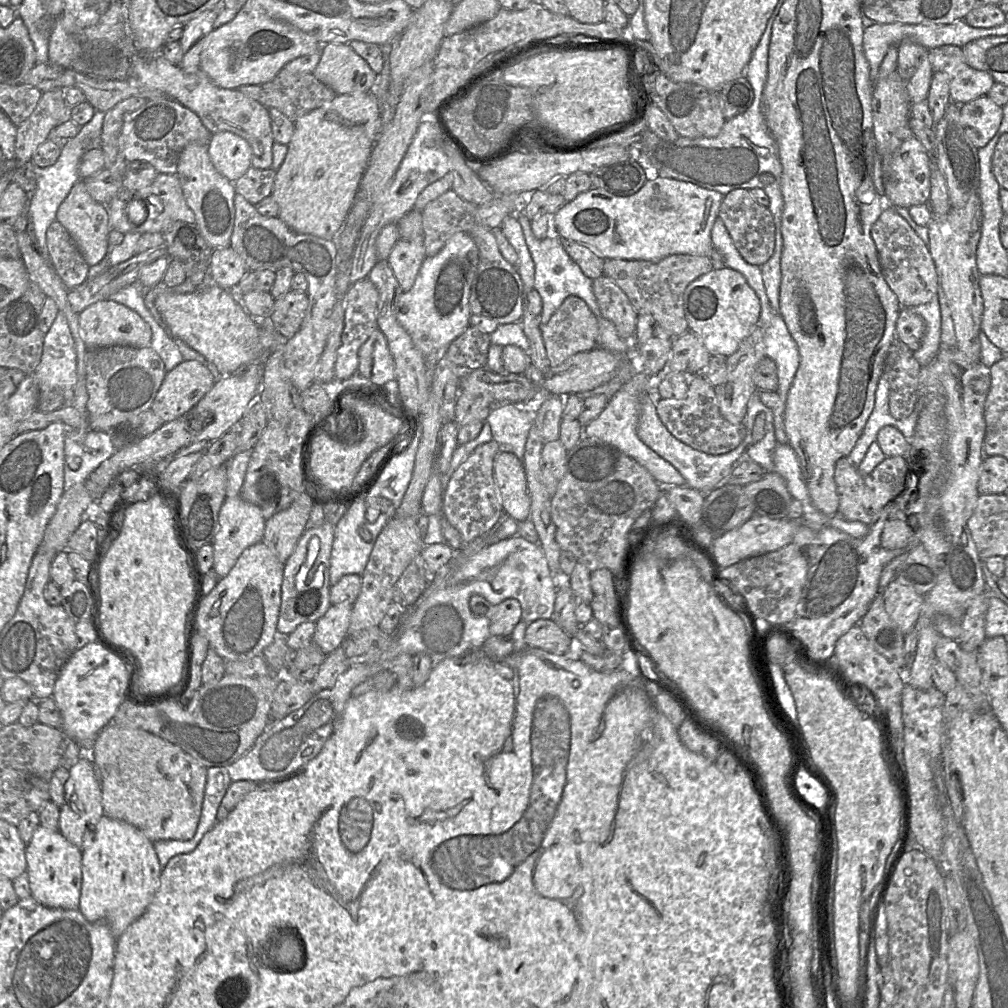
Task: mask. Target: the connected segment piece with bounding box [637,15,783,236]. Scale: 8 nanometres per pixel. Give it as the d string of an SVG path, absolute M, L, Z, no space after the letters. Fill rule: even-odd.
M771 15L768 19L761 39L745 69L744 75L754 92L751 106L744 113L727 120L716 137L690 139L680 136L677 140L670 142L647 130L639 142L637 162L645 170L647 180L657 177L671 178L690 182L723 195L735 189L764 190L769 198L768 209L774 219L776 234L782 236L783 197L780 188L782 165L776 142L762 112L762 95L768 74L769 44L776 16ZM763 173L771 173L774 176L774 182L764 185L760 180L760 175Z

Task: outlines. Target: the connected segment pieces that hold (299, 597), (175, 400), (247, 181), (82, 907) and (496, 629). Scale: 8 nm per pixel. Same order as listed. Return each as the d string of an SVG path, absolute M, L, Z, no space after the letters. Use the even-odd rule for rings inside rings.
M325 521L321 526L307 528L299 539L293 553L285 562L281 591L281 607L277 623L279 637L287 637L302 623L317 622L331 607L330 602L330 558L334 541L335 527ZM313 541L319 544L317 558L309 569L306 580L302 582L302 590L296 587L296 576L306 564L309 546Z
M183 360L166 373L150 409L164 423L173 421L190 411L214 384L215 378L205 365Z
M250 167L242 177L234 182L235 192L256 205L272 195L276 174L277 172L272 168L263 170Z
M106 815L102 816L100 818L100 820L90 829L89 833L85 833L84 838L83 838L83 845L81 848L81 854L82 854L82 860L81 860L81 874L82 874L82 878L81 878L81 889L80 889L80 899L79 899L79 906L78 906L78 910L82 913L82 915L89 921L89 922L98 922L98 921L104 921L108 924L111 933L113 934L113 936L115 937L115 944L116 944L116 939L118 939L125 931L126 929L133 923L135 922L148 908L148 906L150 905L150 903L152 902L158 887L159 887L159 883L160 883L160 876L161 876L161 865L159 863L159 859L158 856L155 852L154 849L154 843L148 839L144 833L139 830L137 827L125 822L125 821L121 821L121 820L117 820L117 819L113 819L110 818Z
M474 594L470 598L469 606L475 616L487 617L491 636L512 635L515 626L521 620L522 608L514 598L494 605L484 597Z

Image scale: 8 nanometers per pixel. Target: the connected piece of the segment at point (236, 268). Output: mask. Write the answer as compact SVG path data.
M231 246L213 251L209 269L216 285L230 291L236 290L249 272L245 261Z

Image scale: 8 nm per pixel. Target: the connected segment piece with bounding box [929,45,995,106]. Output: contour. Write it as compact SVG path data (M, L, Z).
M945 45L929 49L929 60L933 72L947 75L950 100L960 106L987 95L995 83L988 72L967 64L962 47Z

